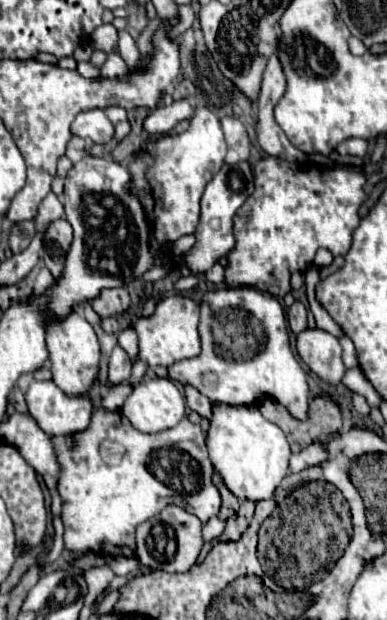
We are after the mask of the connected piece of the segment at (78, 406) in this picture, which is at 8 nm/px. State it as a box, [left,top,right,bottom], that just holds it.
[25,380,91,436]

